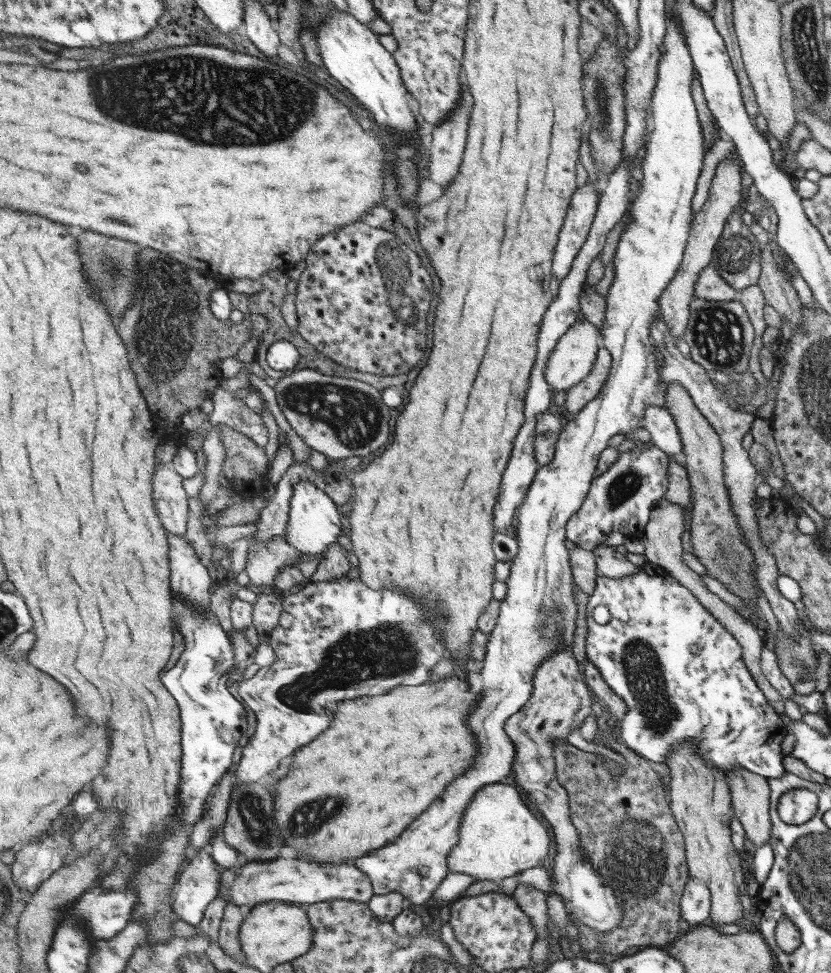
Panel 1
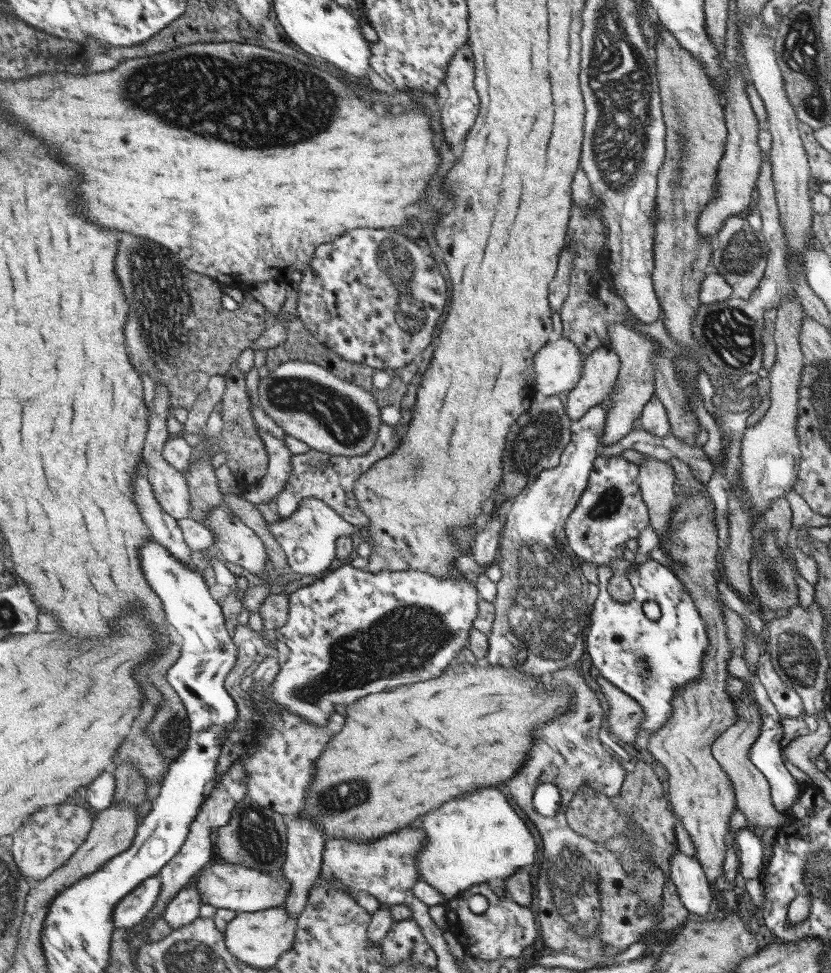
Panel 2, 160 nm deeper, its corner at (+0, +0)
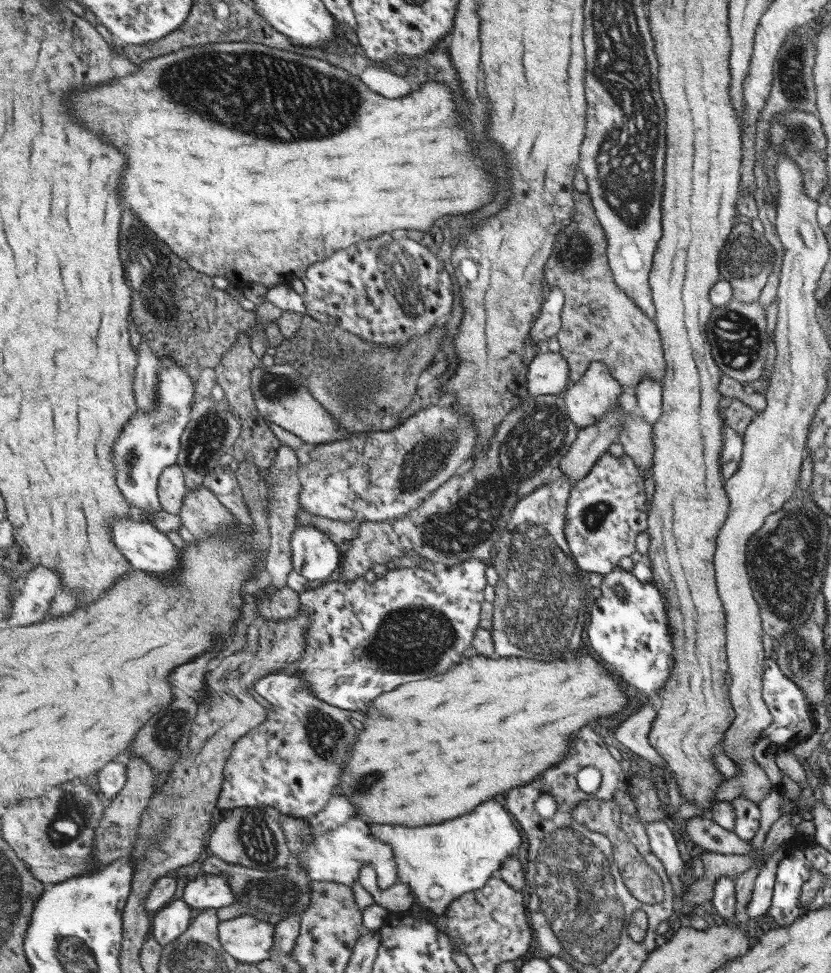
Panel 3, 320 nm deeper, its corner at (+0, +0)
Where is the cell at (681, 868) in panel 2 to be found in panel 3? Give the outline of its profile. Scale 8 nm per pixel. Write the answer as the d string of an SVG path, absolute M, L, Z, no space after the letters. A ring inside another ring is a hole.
M665 821L644 822L645 834L650 844L651 853L662 863L667 875L680 876L684 870L683 862L677 850L677 842L670 831L670 825Z

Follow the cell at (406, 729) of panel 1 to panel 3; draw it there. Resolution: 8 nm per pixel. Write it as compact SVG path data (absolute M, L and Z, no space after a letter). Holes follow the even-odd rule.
M580 653L571 660L555 660L555 664L535 662L533 659L521 657L489 658L476 655L464 659L460 663L454 664L451 670L445 674L403 684L394 691L386 692L378 699L371 701L371 708L369 708L367 720L365 720L365 730L359 736L359 744L355 744L353 758L349 760L349 766L343 774L339 792L351 796L351 800L357 804L357 810L359 810L357 818L363 819L369 824L423 826L439 824L444 820L453 820L474 811L475 806L491 800L497 794L509 792L511 788L517 788L517 786L531 784L545 770L550 770L555 764L559 764L569 754L569 748L571 748L569 742L573 742L573 738L581 732L581 728L585 728L587 724L591 724L599 718L609 718L615 712L619 712L619 708L629 704L629 700L632 699L625 692L627 692L627 686L621 679L617 680L613 673L605 670L597 660L585 653Z

